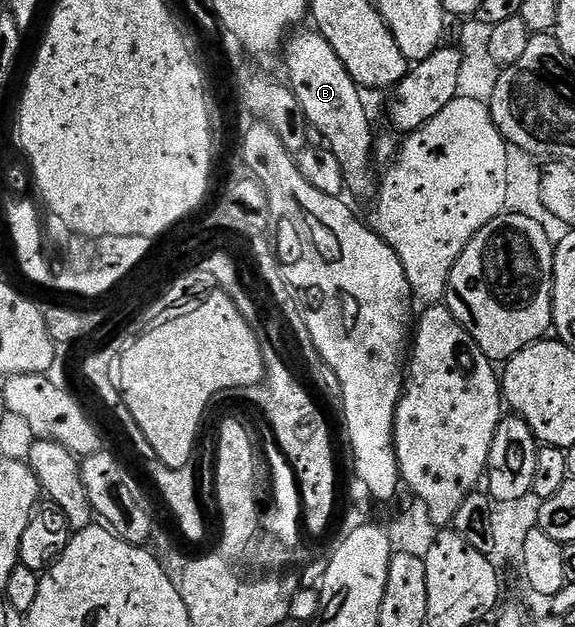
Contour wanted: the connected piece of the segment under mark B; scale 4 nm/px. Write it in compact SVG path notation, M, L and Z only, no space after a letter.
M316 30L296 32L288 37L283 48L285 68L289 71L287 83L293 89L310 129L316 135L318 132L325 136L324 143L335 154L335 158L339 158L345 179L345 192L358 196L361 200L372 201L379 191L379 176L378 173L373 173L373 128L369 125L369 112L361 101L362 89L353 81L351 74L347 74L347 66L339 62L339 54L331 50L331 42L327 42L327 38L323 38Z

